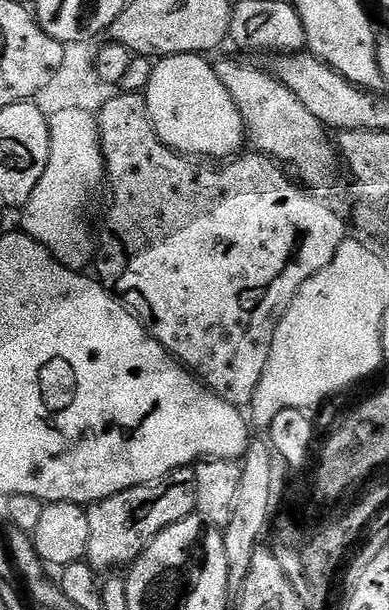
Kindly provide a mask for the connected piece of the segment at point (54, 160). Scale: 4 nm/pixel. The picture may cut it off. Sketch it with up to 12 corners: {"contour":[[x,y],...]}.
{"contour":[[97,117],[49,119],[48,168],[21,229],[82,272],[90,197],[106,176]]}

